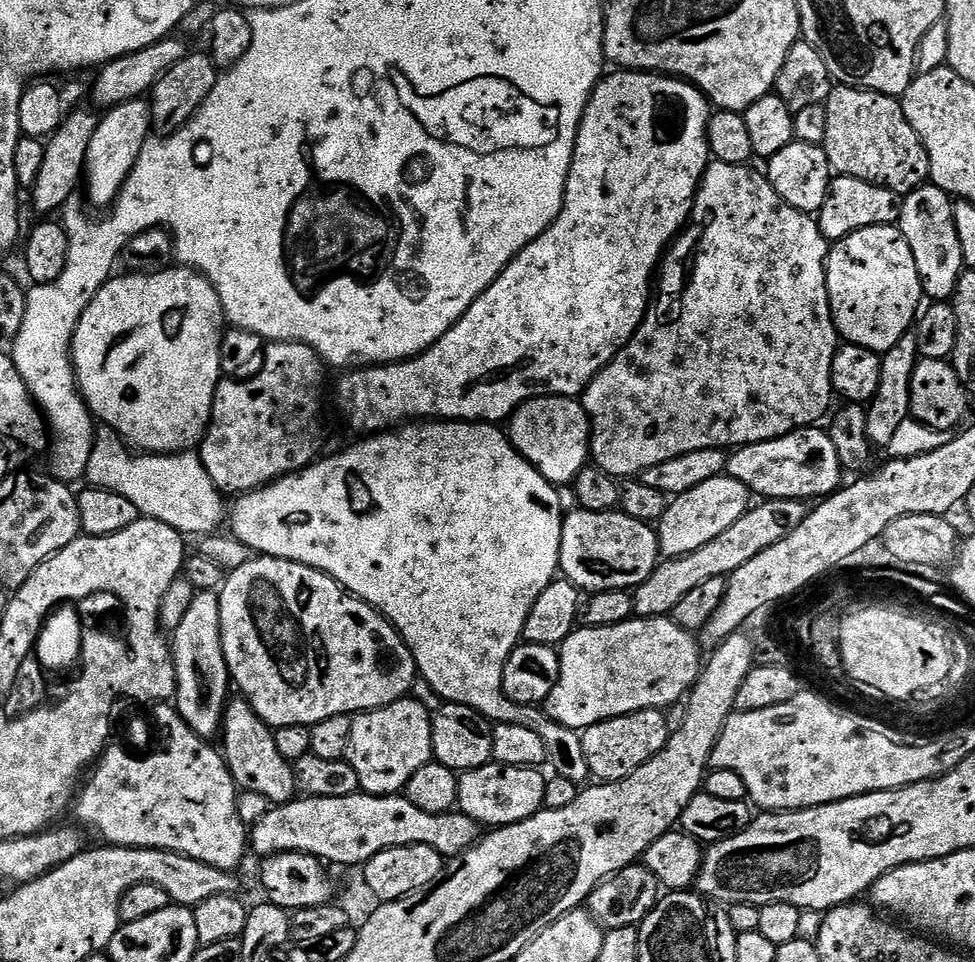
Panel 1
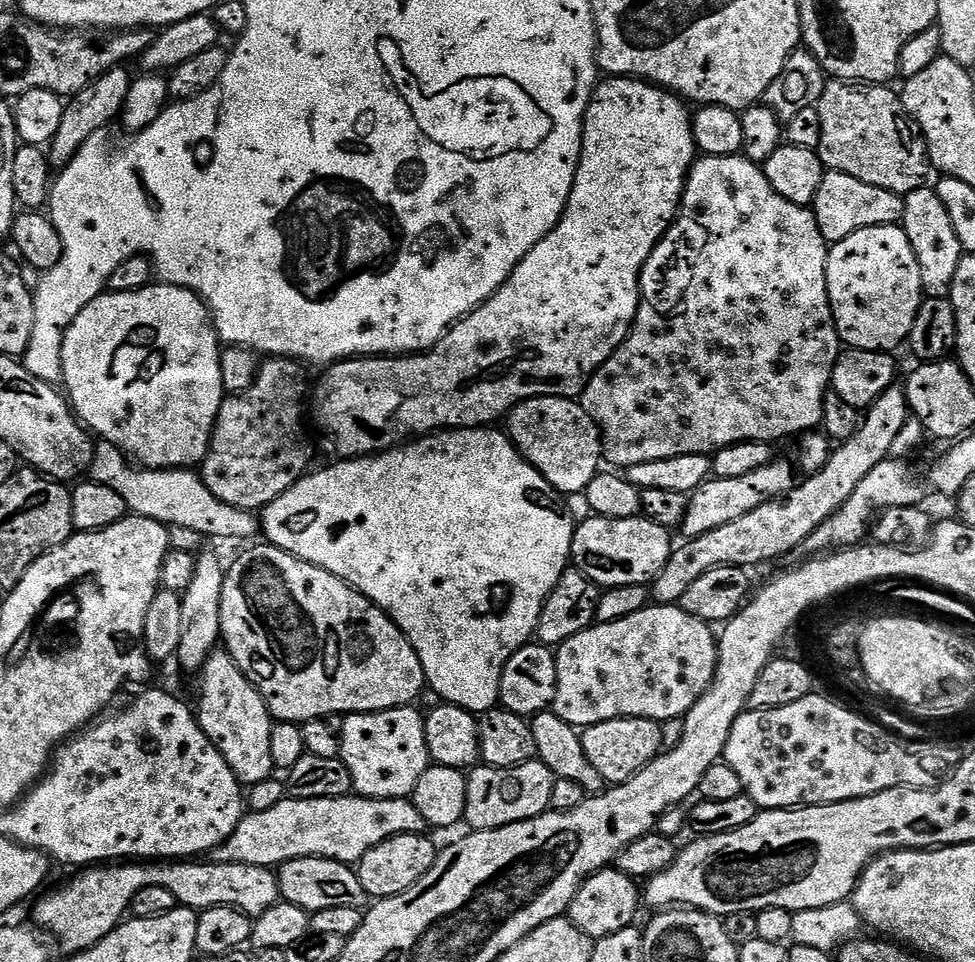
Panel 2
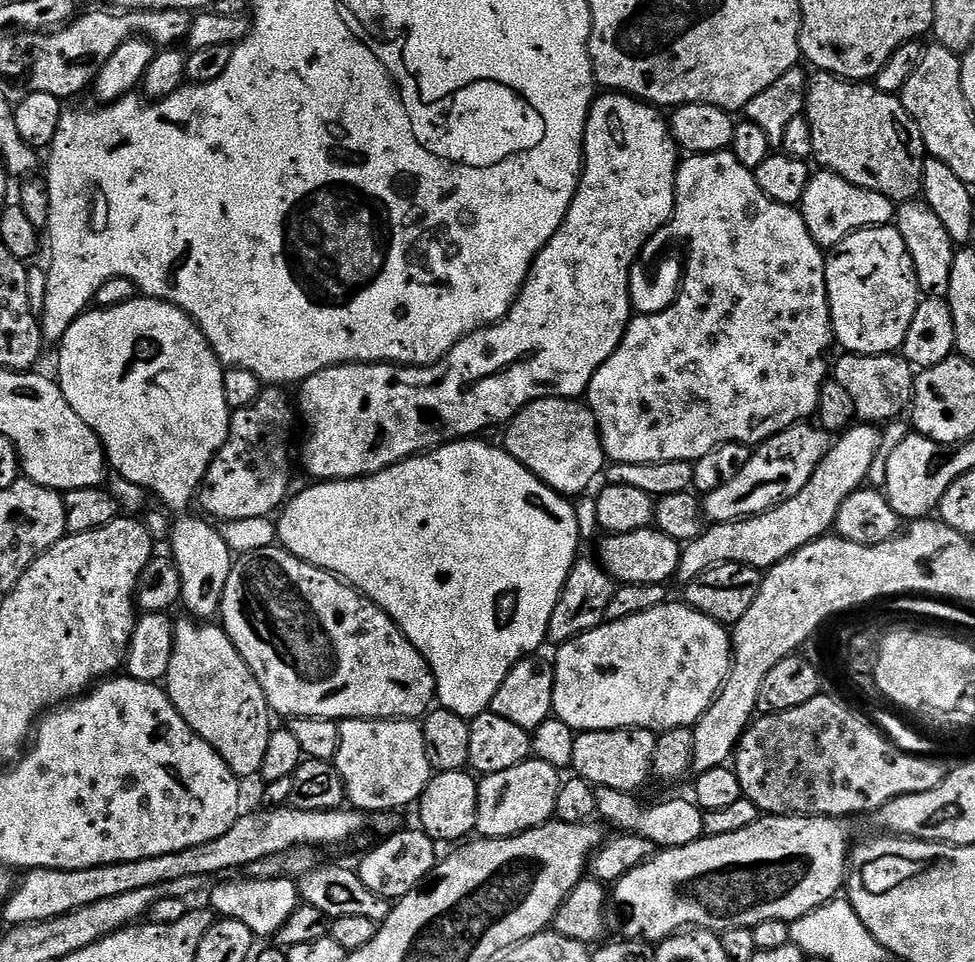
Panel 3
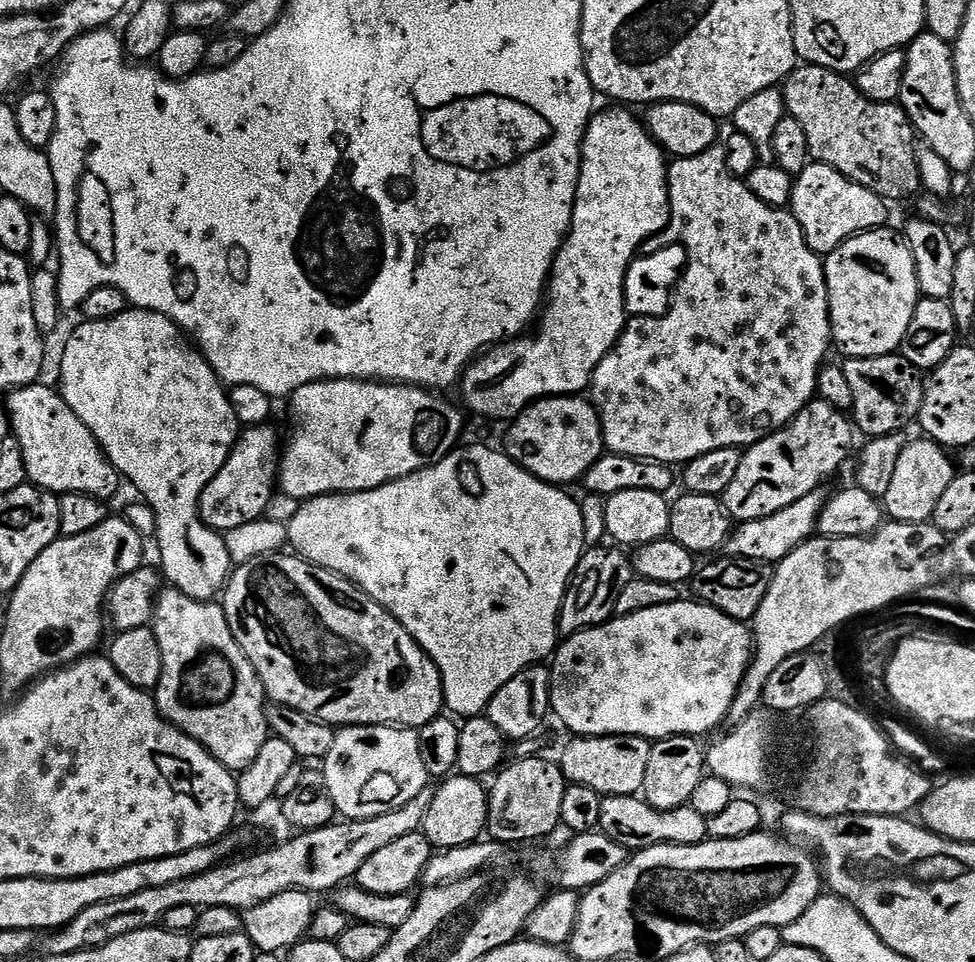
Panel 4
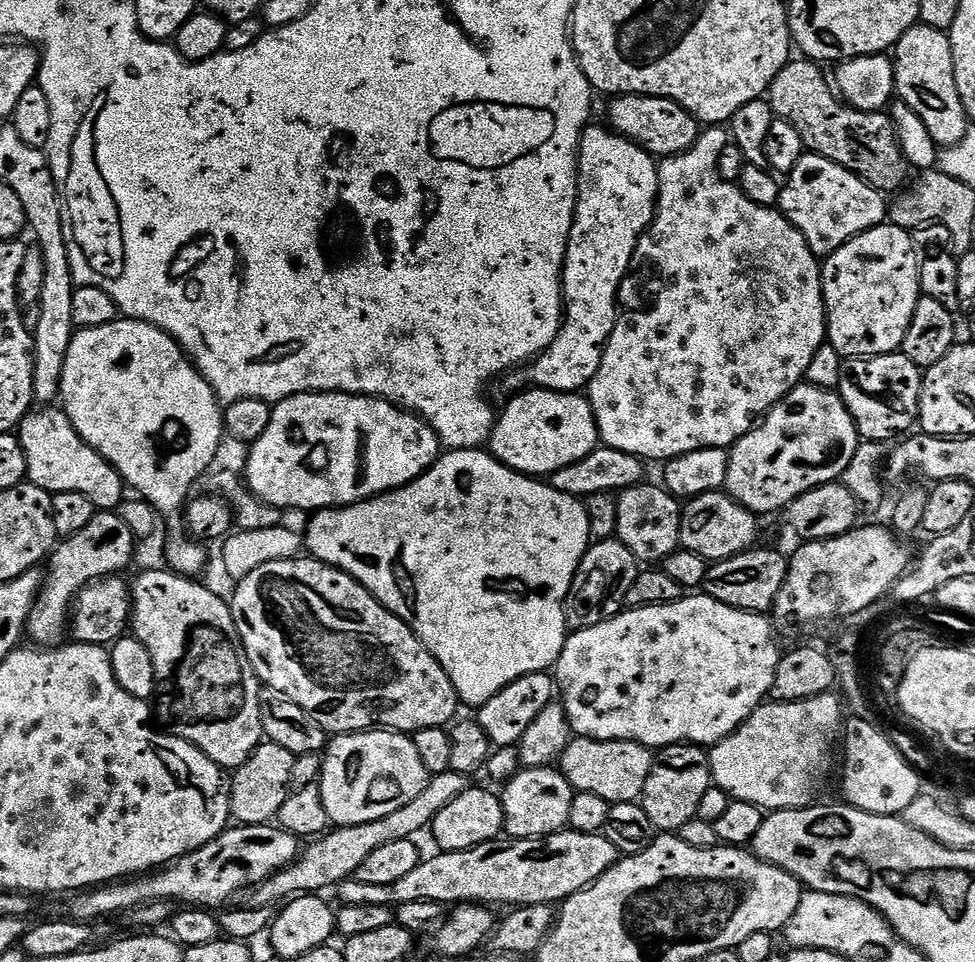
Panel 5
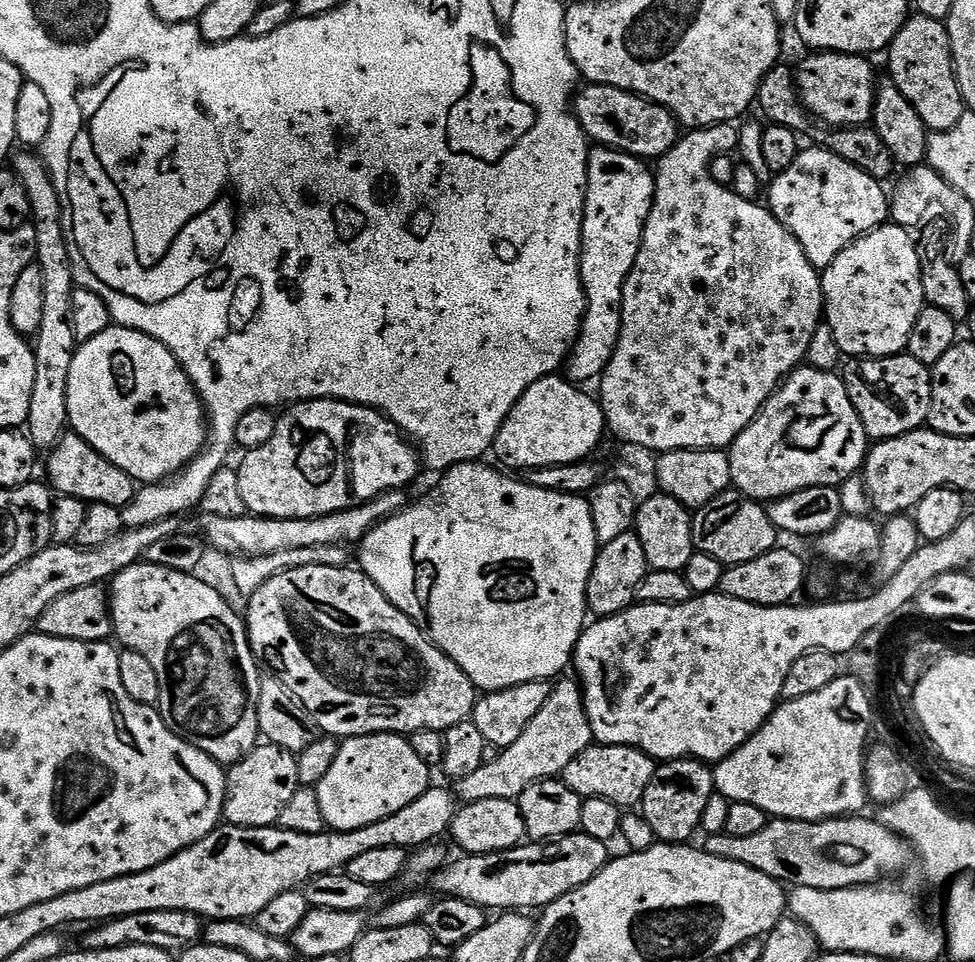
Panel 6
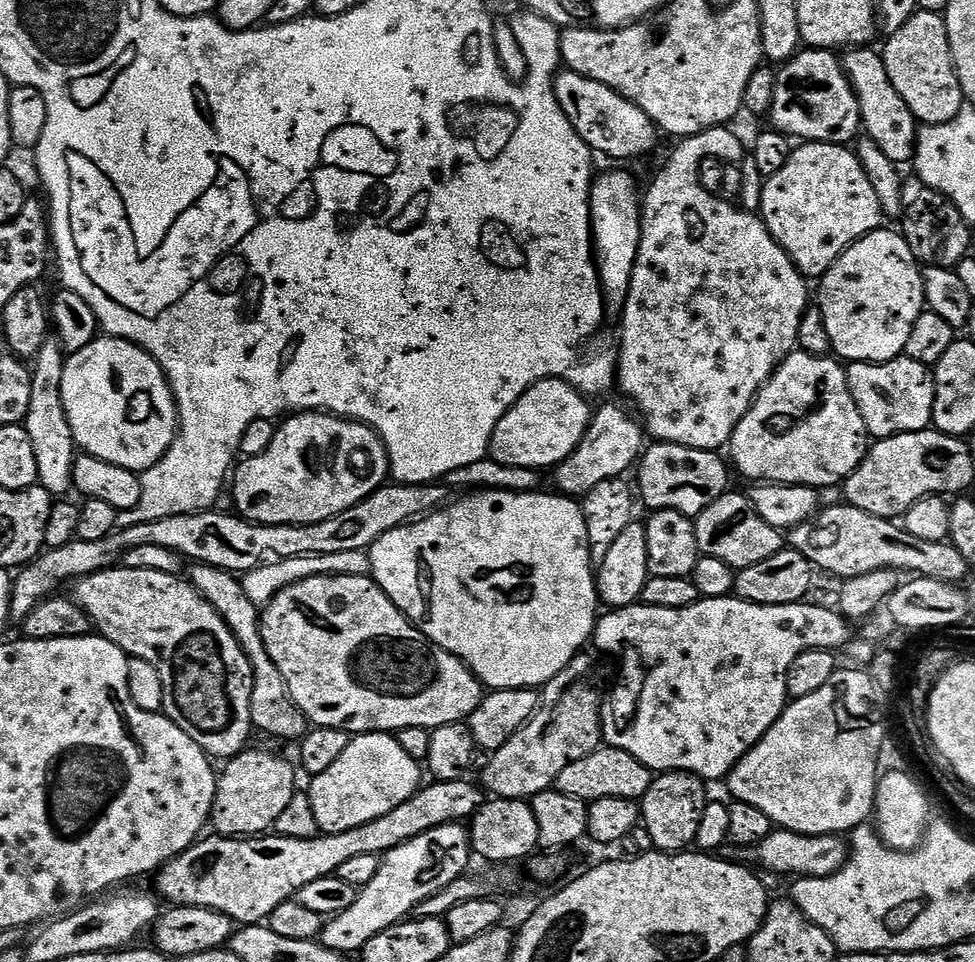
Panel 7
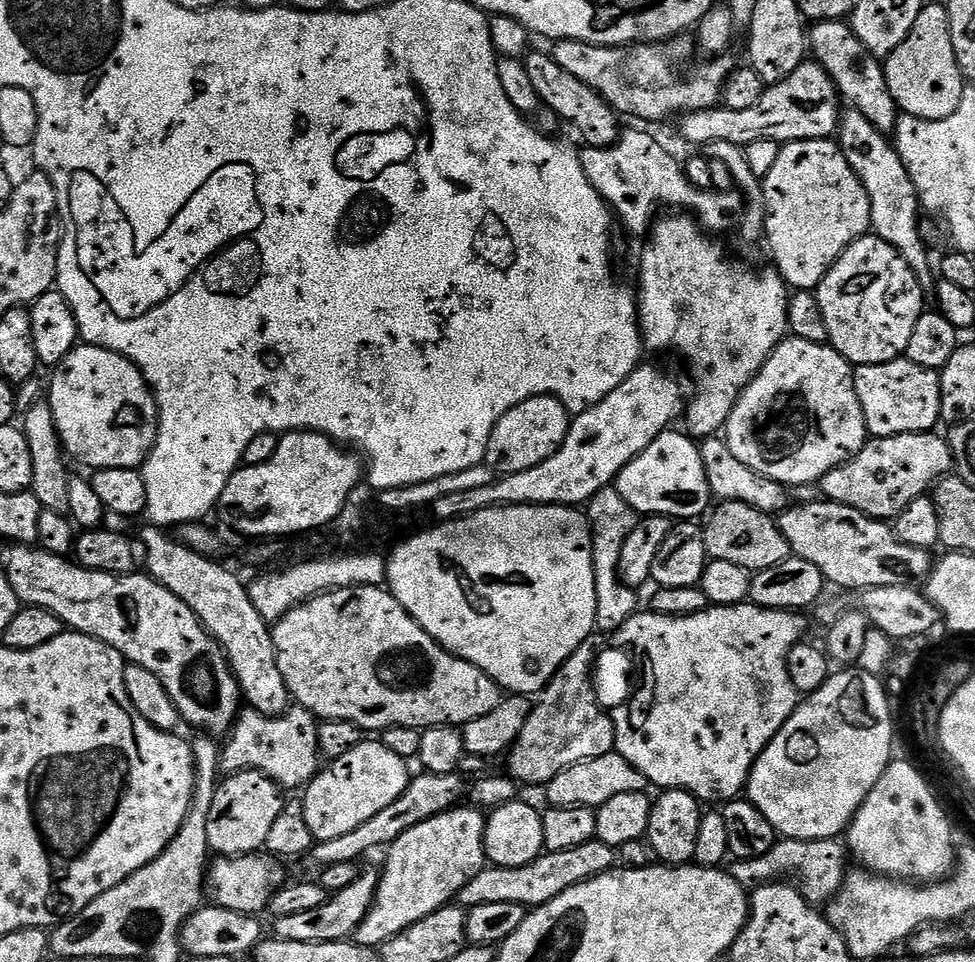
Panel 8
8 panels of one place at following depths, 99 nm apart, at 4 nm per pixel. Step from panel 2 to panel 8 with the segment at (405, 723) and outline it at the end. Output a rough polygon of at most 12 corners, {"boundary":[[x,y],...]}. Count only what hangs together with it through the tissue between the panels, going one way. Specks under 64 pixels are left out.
{"boundary":[[376,738],[302,792],[313,841],[342,838],[406,790],[409,761]]}

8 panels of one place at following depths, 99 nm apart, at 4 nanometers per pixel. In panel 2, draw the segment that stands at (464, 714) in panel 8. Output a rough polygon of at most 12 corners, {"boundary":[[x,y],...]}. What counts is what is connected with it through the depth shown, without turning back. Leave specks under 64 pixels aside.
{"boundary":[[267,542],[220,634],[273,721],[407,708],[422,662],[377,604]]}

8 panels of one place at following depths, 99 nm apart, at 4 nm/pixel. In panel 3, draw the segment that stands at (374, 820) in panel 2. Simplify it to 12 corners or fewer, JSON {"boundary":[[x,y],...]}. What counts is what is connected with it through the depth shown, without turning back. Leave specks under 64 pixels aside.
{"boundary":[[351,807],[245,811],[214,842],[86,870],[34,868],[5,925],[356,836]]}

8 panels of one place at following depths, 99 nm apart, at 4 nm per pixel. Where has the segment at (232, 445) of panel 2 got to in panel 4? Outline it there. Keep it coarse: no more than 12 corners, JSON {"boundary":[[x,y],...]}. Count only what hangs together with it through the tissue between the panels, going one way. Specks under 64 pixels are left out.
{"boundary":[[248,426],[202,490],[200,517],[225,534],[265,515],[282,436]]}

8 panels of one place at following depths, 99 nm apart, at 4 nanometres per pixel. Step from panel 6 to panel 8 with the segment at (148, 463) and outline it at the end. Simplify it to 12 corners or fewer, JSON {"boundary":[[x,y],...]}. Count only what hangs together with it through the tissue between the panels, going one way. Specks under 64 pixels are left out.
{"boundary":[[81,343],[46,402],[89,469],[139,469],[160,411],[137,364]]}

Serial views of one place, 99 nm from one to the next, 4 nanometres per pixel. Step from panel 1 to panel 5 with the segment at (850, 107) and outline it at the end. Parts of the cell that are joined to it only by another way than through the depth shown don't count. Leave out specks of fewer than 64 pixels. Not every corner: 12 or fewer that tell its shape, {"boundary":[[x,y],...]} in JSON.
{"boundary":[[789,60],[766,93],[811,155],[870,187],[910,165],[887,111],[838,99],[817,61]]}

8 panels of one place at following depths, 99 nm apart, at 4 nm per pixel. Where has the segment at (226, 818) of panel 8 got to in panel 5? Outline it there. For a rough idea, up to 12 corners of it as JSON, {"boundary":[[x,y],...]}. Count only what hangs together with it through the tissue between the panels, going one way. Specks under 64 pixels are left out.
{"boundary":[[261,742],[231,773],[237,825],[279,817],[293,752]]}

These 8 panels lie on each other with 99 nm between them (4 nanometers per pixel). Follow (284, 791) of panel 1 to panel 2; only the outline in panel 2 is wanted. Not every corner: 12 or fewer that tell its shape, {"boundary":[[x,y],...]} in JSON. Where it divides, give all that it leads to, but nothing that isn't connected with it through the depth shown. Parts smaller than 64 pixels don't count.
{"boundary":[[217,650],[198,673],[200,728],[241,785],[274,776],[262,694]]}

